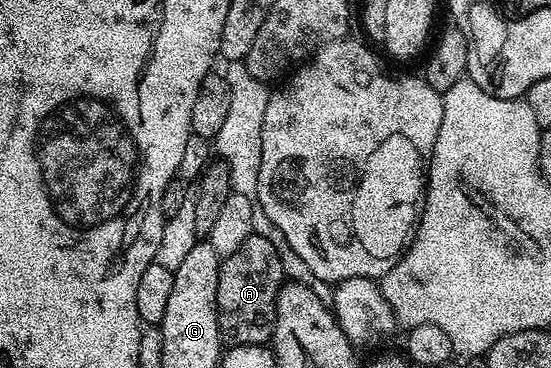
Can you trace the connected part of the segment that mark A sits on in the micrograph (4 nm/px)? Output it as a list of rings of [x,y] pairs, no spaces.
[[[252,233],[237,248],[237,253],[225,256],[219,264],[215,298],[215,308],[219,314],[220,340],[233,347],[270,344],[271,335],[275,331],[275,302],[279,296],[279,288],[284,282],[281,257],[277,249],[273,249],[266,234]]]

